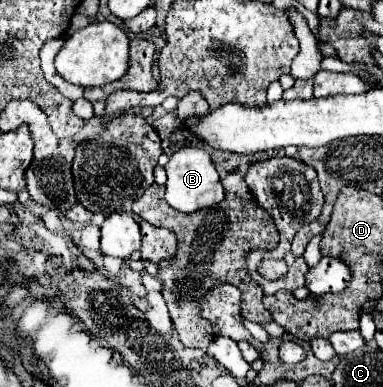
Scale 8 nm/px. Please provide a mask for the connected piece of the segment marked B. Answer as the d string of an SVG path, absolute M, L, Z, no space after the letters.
M184 146L174 152L166 164L166 202L178 212L196 212L208 206L216 206L224 200L224 188L220 184L220 176L208 156L206 150Z

